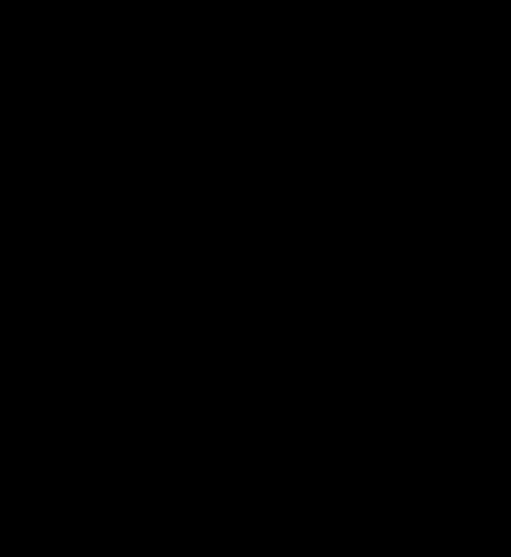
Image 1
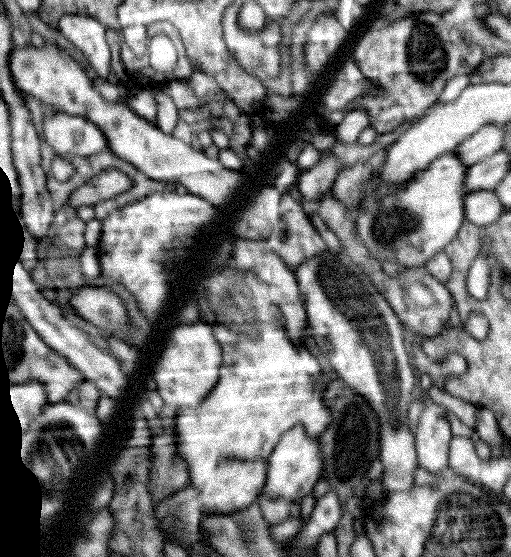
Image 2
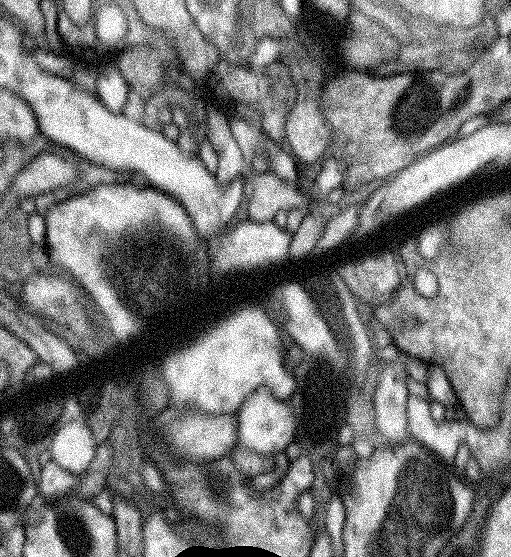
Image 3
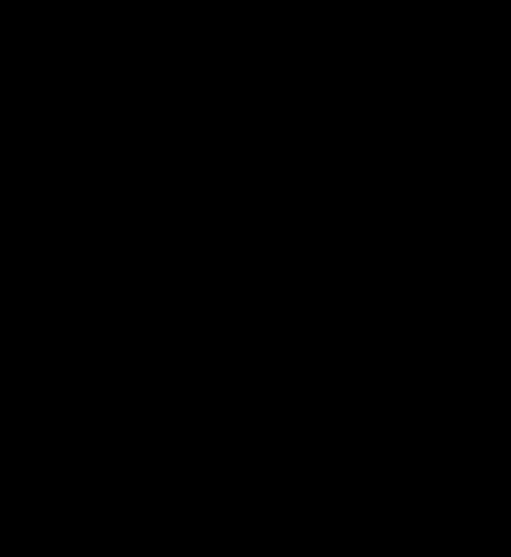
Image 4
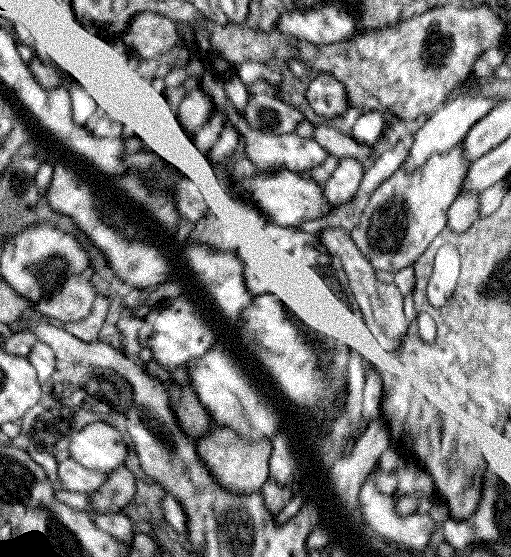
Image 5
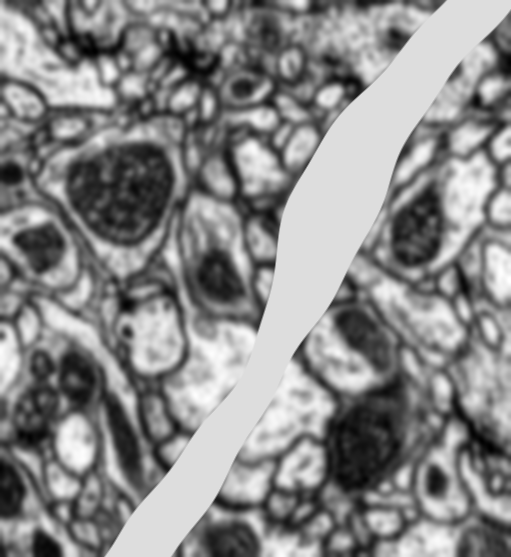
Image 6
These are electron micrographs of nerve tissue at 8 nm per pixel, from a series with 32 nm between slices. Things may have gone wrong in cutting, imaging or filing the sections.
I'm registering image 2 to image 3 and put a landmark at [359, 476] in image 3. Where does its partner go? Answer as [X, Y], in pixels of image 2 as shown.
[393, 512]

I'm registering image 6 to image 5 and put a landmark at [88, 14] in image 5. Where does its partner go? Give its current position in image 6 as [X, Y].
[83, 25]

